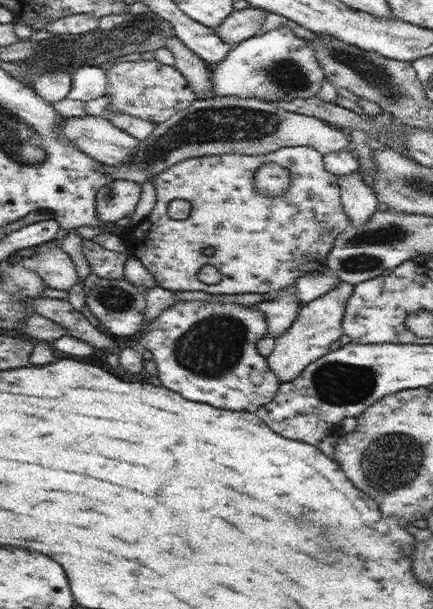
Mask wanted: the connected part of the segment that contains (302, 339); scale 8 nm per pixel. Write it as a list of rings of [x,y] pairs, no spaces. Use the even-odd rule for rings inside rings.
[[[338,282],[336,286],[338,288],[328,290],[328,294],[322,294],[312,304],[300,306],[292,326],[280,338],[276,338],[274,350],[266,358],[266,364],[268,364],[268,370],[272,370],[272,374],[278,376],[280,384],[292,382],[296,376],[300,376],[310,362],[316,362],[318,358],[328,354],[330,352],[328,346],[336,340],[340,340],[340,336],[344,334],[342,332],[342,314],[344,314],[346,300],[350,300],[350,296],[354,292],[354,286],[348,282]]]

